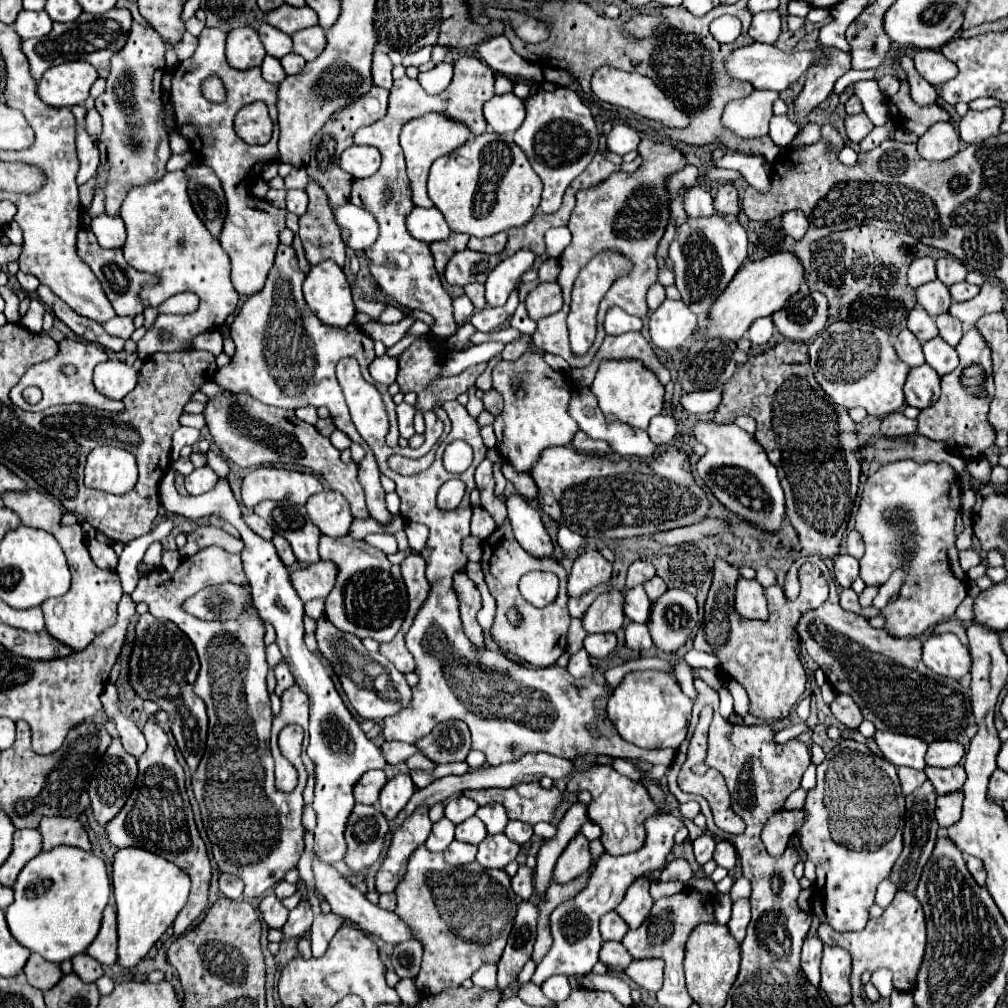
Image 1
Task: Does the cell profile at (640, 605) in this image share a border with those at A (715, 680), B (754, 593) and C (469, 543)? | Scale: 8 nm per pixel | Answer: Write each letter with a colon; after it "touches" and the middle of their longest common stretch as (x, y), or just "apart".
A: apart
B: apart
C: apart

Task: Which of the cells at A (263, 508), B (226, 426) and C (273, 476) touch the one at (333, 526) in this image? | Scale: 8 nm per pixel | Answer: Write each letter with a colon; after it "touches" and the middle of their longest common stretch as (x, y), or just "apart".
A: touches (311, 519)
B: touches (345, 500)
C: touches (313, 494)

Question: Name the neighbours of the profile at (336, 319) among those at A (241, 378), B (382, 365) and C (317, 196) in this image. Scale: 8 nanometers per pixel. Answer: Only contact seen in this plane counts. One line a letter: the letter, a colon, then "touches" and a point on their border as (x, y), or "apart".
A: touches (315, 314)
B: apart
C: touches (327, 259)

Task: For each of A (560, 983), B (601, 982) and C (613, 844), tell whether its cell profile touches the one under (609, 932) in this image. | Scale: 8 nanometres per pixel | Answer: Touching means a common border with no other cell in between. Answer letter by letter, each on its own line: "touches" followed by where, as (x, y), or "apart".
A: apart
B: apart
C: apart

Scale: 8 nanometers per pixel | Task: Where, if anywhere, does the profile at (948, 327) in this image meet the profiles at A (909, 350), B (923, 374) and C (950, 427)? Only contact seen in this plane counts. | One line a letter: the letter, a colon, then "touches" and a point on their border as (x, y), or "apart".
A: apart
B: apart
C: touches (960, 338)

